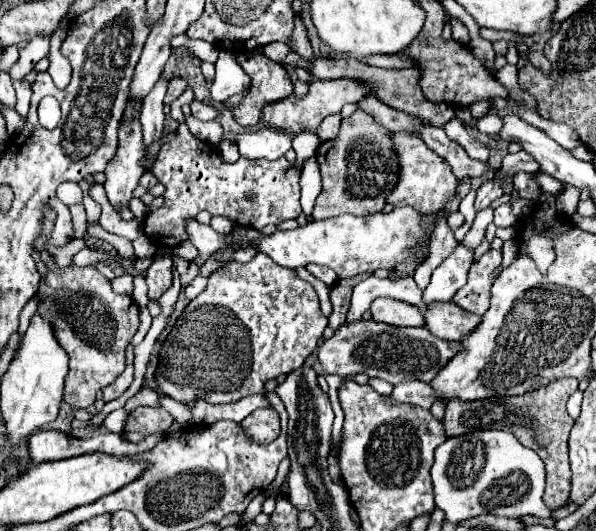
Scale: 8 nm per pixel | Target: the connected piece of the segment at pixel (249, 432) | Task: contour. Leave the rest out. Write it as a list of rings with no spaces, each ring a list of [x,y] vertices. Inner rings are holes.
[[[271,406],[255,410],[253,414],[249,414],[241,422],[241,430],[243,430],[243,434],[251,442],[257,442],[257,444],[269,444],[269,442],[273,442],[279,436],[279,432],[281,432],[277,410],[273,410]]]

